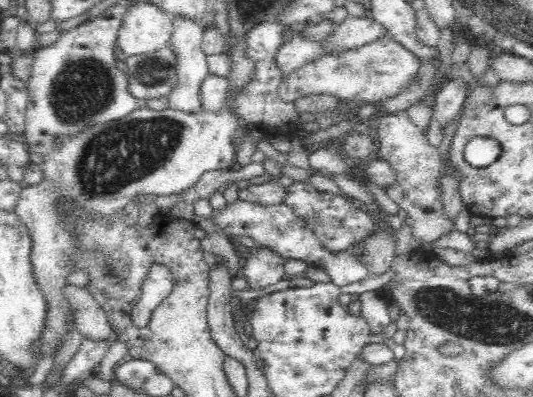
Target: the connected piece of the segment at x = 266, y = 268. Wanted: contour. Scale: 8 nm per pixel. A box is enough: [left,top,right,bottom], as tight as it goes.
[241,245,286,289]

